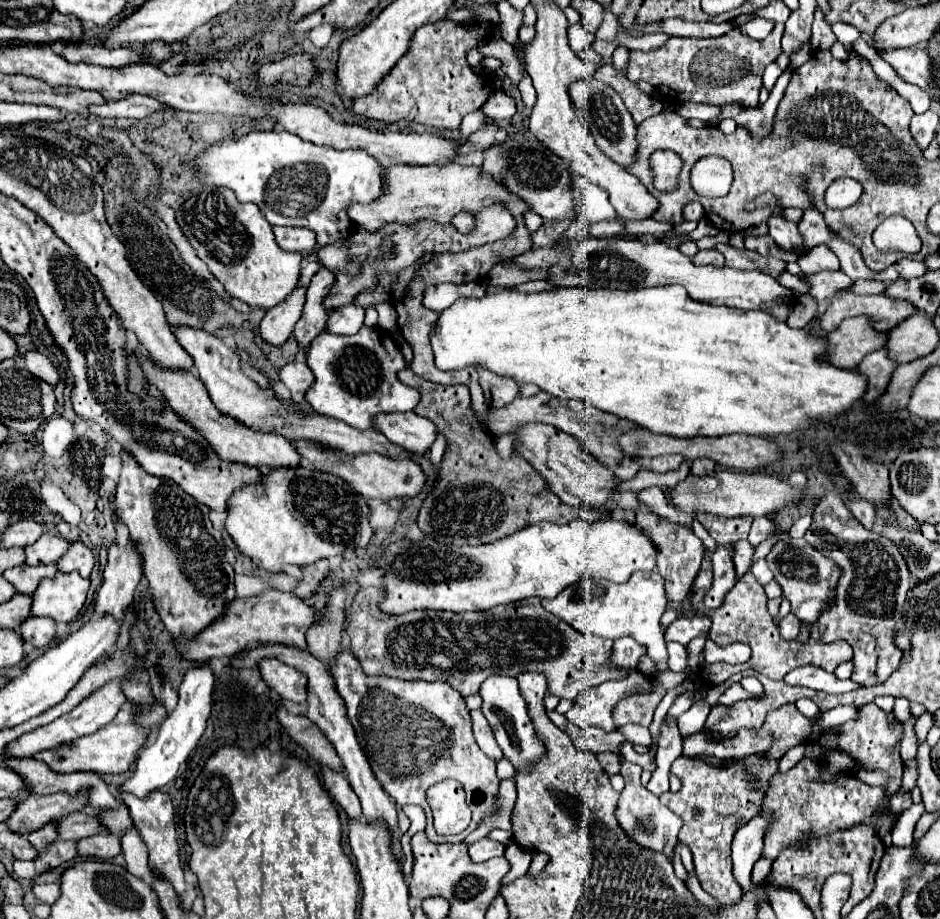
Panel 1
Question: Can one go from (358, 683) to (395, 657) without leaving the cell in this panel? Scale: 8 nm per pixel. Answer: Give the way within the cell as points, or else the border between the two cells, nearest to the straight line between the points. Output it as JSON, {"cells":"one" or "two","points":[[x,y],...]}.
{"cells":"two","points":[[345,645],[360,663],[365,675],[389,676],[393,679],[402,680],[444,682]]}

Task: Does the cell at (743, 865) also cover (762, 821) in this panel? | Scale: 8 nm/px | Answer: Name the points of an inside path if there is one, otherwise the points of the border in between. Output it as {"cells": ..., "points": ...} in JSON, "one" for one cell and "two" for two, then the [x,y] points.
{"cells":"one","points":[[744,864]]}

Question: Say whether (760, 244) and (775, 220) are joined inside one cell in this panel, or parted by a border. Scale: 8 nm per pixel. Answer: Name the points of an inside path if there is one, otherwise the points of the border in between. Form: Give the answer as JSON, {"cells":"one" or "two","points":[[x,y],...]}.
{"cells":"two","points":[[768,233],[774,239],[774,242],[776,242],[777,247],[780,247],[782,248],[782,250],[785,251],[797,251],[797,253],[800,254]]}

